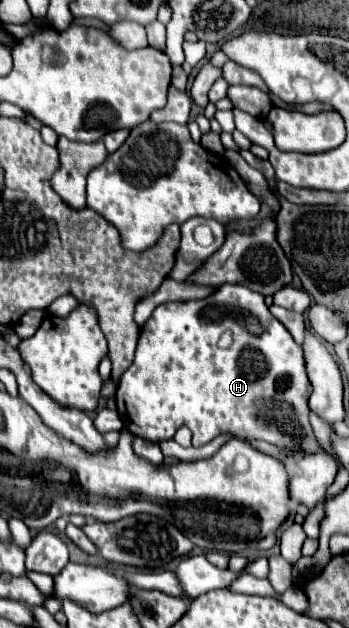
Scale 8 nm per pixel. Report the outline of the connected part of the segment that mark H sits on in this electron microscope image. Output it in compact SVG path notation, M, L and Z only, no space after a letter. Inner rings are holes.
M221 285L213 295L189 303L157 305L141 327L135 359L121 375L115 401L125 427L141 439L163 441L175 435L175 429L187 425L193 431L193 447L205 445L221 433L267 441L291 453L325 453L309 423L309 377L305 369L303 345L295 343L291 333L269 313L263 295L243 285ZM223 333L231 335L227 347L219 347Z

